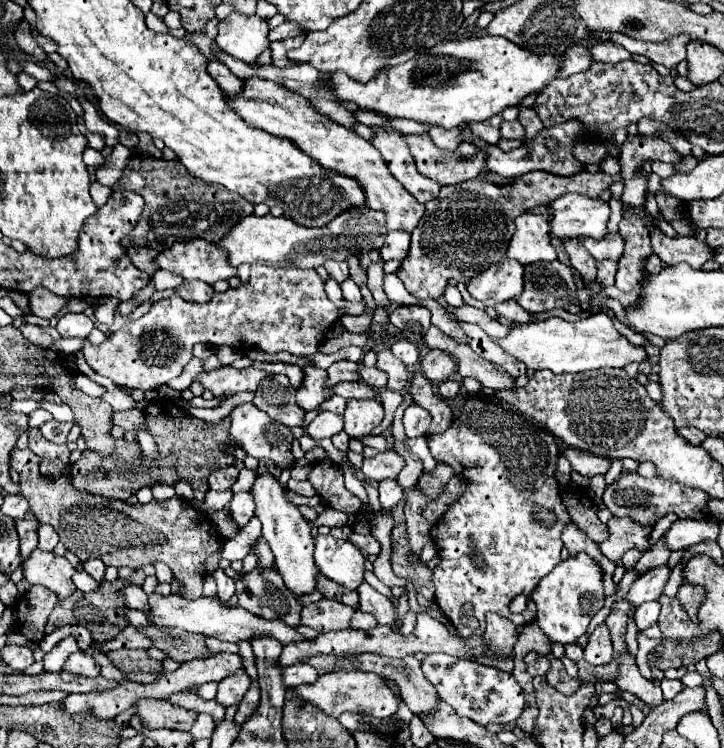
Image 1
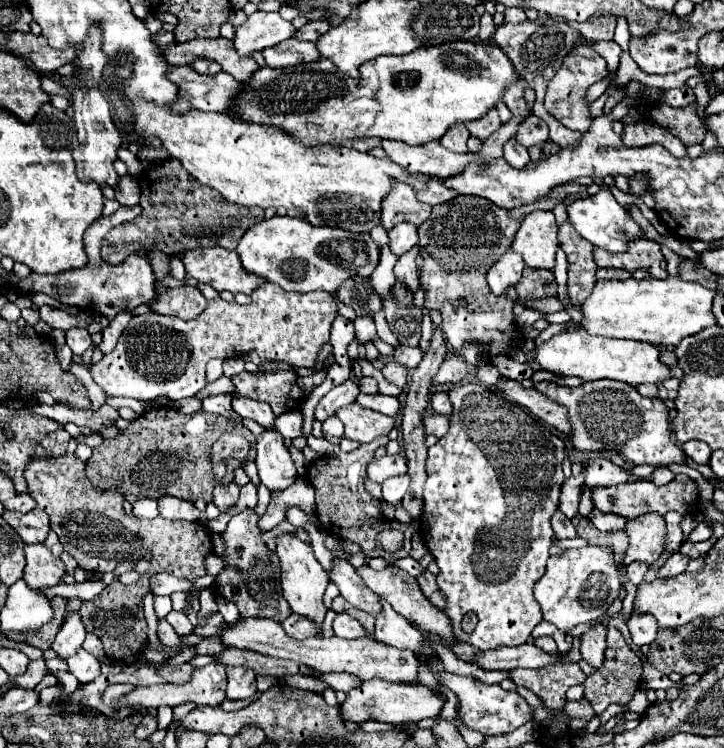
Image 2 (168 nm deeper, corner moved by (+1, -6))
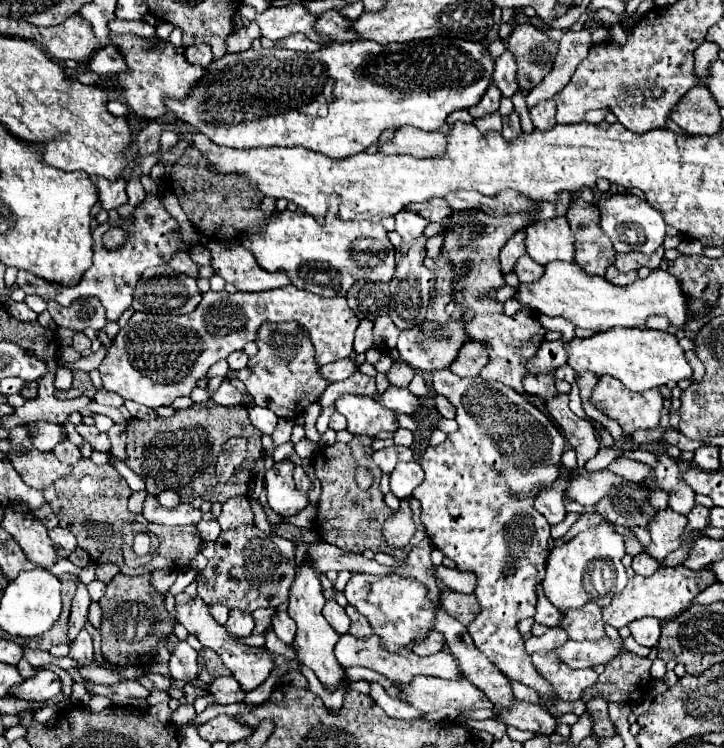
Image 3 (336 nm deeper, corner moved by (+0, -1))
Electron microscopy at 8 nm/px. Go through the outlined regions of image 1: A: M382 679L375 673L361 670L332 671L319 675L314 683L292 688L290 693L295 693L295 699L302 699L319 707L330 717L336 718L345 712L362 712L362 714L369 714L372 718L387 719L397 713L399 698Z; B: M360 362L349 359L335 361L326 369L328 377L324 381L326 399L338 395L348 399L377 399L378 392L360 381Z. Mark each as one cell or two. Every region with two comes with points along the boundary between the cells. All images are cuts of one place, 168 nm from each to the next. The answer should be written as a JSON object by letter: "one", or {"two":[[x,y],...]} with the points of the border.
{"A":"one","B":{"two":[[359,380],[337,382],[329,390],[330,396]]}}

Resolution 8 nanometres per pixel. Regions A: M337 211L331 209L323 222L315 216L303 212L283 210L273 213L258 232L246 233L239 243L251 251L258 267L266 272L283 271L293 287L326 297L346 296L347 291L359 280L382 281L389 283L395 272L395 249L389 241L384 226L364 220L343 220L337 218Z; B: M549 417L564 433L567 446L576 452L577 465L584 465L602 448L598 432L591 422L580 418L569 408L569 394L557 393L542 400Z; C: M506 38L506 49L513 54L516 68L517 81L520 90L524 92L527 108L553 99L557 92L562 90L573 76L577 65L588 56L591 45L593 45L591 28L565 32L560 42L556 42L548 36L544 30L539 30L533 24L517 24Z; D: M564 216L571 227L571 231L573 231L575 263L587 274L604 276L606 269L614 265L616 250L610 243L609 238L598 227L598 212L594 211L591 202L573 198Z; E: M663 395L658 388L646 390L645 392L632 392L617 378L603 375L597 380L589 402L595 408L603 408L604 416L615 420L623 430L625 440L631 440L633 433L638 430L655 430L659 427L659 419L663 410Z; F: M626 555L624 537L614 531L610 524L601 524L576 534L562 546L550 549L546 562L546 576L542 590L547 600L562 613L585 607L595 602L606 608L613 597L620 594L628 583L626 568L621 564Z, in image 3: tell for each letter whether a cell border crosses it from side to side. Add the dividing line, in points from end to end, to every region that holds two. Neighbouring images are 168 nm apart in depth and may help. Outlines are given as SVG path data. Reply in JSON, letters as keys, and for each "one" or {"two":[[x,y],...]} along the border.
{"A":"one","B":"one","C":{"two":[[559,42],[556,55],[548,73],[533,87],[524,92]]},"D":"one","E":"one","F":"one"}

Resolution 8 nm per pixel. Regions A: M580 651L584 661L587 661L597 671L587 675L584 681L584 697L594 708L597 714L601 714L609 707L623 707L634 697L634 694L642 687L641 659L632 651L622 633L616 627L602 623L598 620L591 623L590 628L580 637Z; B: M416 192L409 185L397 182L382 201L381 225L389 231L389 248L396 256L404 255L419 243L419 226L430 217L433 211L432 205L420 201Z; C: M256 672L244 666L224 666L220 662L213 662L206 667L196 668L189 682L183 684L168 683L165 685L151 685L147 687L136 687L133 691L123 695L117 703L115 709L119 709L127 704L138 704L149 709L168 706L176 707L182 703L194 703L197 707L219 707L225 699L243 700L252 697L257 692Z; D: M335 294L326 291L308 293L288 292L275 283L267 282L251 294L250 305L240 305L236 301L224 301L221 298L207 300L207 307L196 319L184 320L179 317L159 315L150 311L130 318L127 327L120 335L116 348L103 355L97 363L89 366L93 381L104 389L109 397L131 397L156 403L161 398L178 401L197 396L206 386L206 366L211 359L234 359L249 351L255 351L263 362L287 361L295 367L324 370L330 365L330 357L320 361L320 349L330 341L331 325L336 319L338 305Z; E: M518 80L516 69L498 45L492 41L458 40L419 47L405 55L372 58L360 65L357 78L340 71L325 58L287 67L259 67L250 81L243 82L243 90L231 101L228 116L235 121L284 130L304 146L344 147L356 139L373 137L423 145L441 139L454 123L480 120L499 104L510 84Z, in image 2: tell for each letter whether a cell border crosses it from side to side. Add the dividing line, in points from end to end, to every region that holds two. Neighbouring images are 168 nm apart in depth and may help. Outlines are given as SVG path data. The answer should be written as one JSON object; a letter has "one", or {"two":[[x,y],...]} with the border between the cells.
{"A":{"two":[[607,624],[604,656],[601,665],[597,668]]},"B":{"two":[[419,225],[402,221],[394,224],[388,230]]},"C":{"two":[[225,666],[225,696],[227,698]]},"D":"one","E":"one"}

